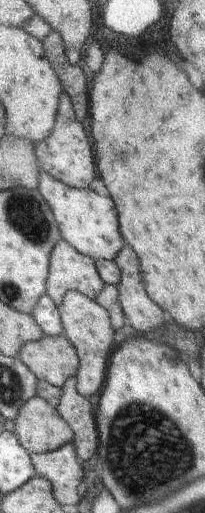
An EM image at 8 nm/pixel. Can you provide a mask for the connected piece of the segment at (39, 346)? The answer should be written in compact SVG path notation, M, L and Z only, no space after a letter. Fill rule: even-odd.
M45 335L38 341L28 342L23 345L20 357L26 362L26 365L30 367L40 380L49 381L62 389L64 389L67 381L70 380L71 377L77 377L80 366L82 365L79 350L72 343L72 340L66 335Z

